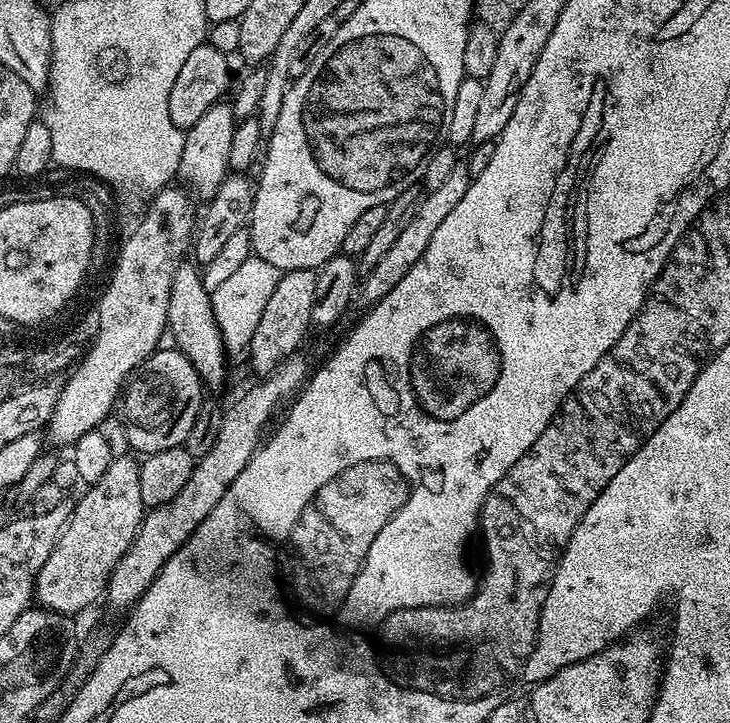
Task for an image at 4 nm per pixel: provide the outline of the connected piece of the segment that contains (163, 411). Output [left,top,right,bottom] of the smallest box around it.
[118,346,206,454]

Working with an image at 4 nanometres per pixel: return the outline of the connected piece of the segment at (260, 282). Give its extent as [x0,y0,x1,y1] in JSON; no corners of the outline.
[210,255,281,353]

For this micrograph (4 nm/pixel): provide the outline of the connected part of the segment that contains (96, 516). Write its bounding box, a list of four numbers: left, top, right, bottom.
[34,456,146,614]

